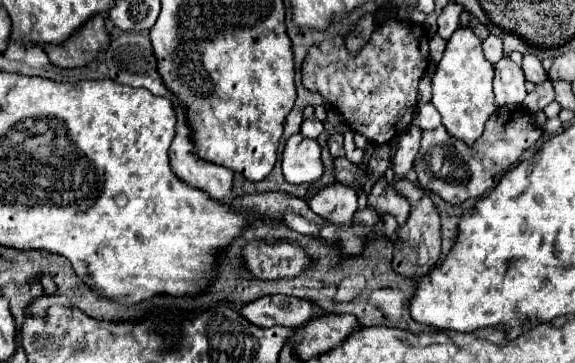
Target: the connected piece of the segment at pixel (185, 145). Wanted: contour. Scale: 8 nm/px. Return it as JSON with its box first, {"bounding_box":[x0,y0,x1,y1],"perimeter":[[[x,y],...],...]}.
{"bounding_box":[170,110,234,202],"perimeter":[[[176,110],[176,114],[178,114],[178,130],[176,140],[170,146],[170,166],[174,174],[182,182],[206,192],[210,198],[224,202],[224,196],[232,196],[234,172],[194,156],[186,118],[182,110]]]}

